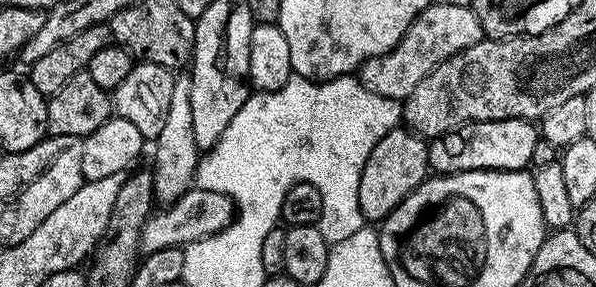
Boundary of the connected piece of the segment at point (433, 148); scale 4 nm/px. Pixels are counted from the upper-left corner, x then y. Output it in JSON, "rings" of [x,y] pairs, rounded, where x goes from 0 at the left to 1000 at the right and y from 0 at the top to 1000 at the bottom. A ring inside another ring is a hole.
{"rings":[[[879,408],[837,422],[790,422],[768,449],[757,449],[720,495],[721,589],[730,606],[784,603],[794,589],[854,589],[876,596],[889,575],[893,523],[906,484],[894,418]]]}

